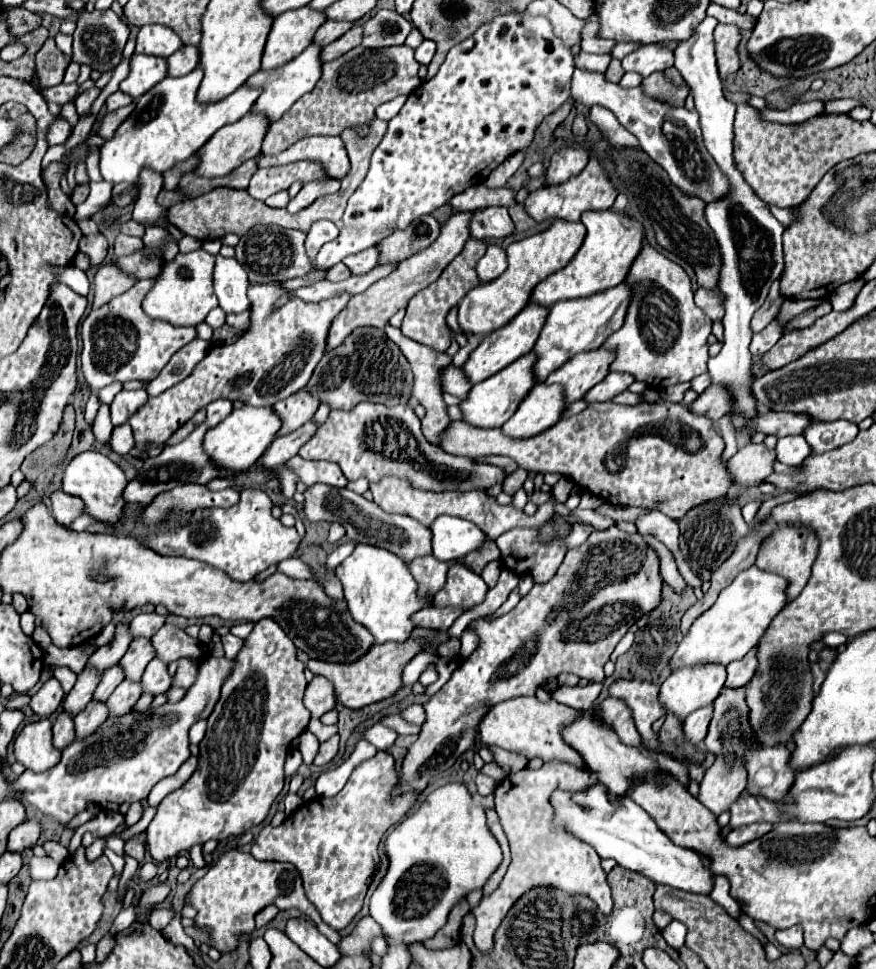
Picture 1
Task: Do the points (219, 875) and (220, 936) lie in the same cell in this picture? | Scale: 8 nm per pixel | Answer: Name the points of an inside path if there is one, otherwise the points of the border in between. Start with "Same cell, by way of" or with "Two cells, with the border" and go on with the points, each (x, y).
Same cell, by way of (227, 906)

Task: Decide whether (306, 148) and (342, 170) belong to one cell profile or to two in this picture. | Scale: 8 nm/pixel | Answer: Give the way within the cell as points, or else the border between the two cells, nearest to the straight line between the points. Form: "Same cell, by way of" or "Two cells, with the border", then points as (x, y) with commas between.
Same cell, by way of (335, 150)

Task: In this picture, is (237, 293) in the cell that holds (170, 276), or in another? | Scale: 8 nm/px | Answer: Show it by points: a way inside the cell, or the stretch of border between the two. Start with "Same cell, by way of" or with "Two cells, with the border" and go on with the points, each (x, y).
Two cells, with the border (216, 256), (216, 265), (213, 275), (213, 285), (219, 302), (219, 306)

